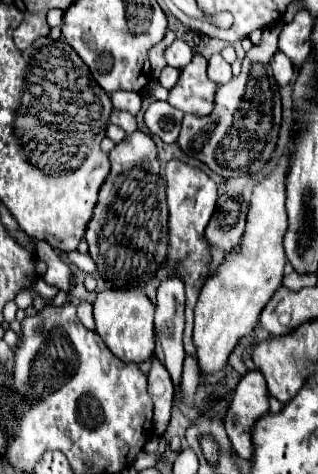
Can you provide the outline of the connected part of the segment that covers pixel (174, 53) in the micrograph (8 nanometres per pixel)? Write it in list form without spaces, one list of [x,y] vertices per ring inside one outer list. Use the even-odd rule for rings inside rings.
[[[175,39],[167,49],[165,49],[165,61],[167,61],[167,65],[171,65],[171,67],[185,67],[189,61],[191,61],[191,57],[193,57],[193,51],[191,51],[191,47],[185,43],[185,41],[181,41],[181,39]]]

